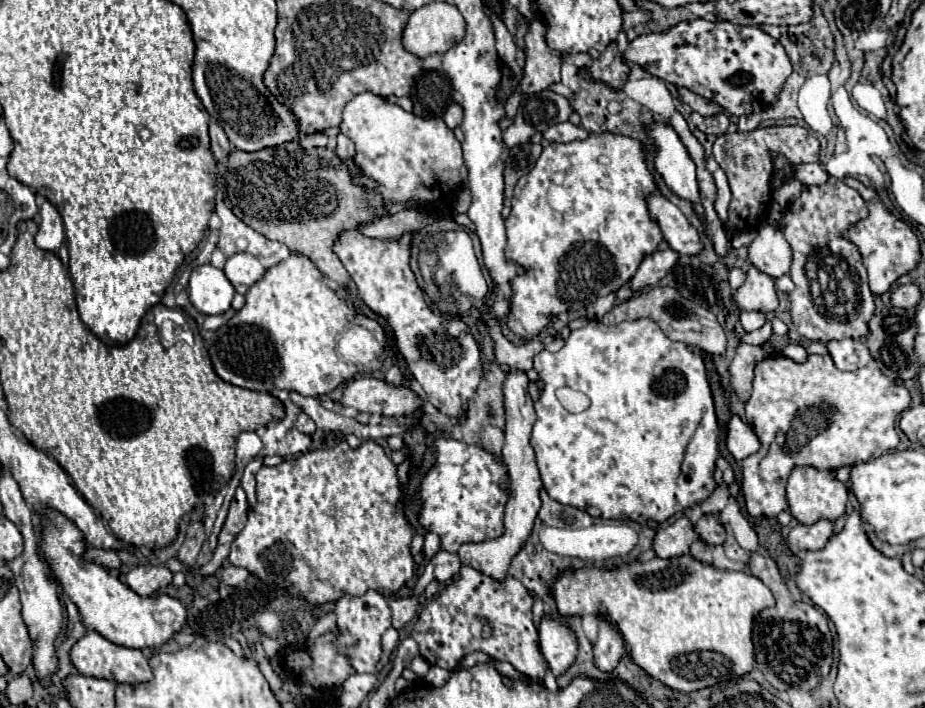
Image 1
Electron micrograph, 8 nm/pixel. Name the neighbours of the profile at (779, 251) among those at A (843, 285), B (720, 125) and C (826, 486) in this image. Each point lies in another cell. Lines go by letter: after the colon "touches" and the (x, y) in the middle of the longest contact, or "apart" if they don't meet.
A: touches (788, 245)
B: apart
C: apart

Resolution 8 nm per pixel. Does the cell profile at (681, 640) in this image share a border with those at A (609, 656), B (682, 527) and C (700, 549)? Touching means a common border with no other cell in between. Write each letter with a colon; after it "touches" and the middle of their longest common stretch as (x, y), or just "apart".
A: touches (619, 633)
B: touches (672, 557)
C: touches (697, 559)

